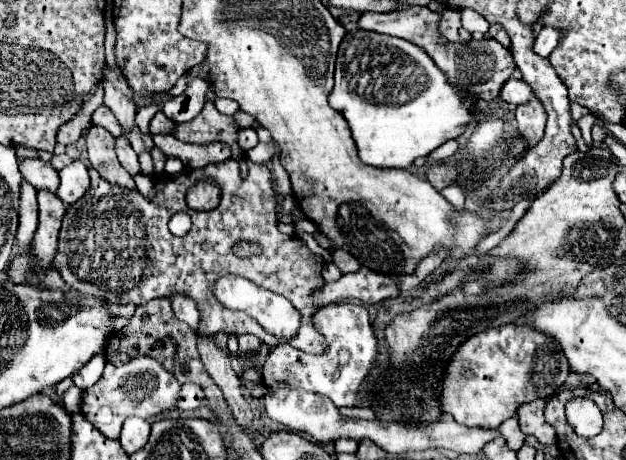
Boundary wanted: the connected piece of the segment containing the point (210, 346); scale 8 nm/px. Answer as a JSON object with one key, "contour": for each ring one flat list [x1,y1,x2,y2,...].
{"contour":[[199,337,199,353,201,353,201,361,203,361,207,373,221,387,227,403,231,405,237,423,243,429,249,429,253,425,253,419,255,419,253,409,249,407,249,403,243,397,241,381,239,381,237,373,231,367,229,353,221,351,215,345,213,339,201,339,201,337]]}

